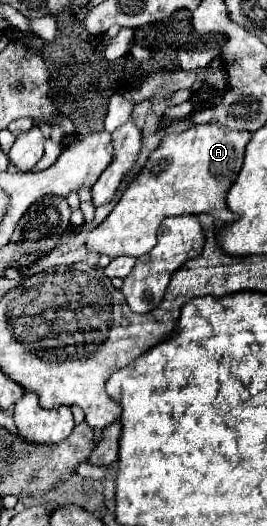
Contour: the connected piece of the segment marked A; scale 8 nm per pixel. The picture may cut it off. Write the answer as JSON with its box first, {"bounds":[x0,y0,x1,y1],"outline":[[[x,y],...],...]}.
{"bounds":[87,123,251,259],"outline":[[[203,123],[203,125],[191,125],[183,133],[171,133],[165,135],[157,149],[151,151],[149,159],[145,161],[143,169],[133,177],[129,187],[125,189],[123,197],[115,205],[115,209],[107,215],[107,219],[97,225],[93,231],[87,233],[87,249],[95,253],[109,255],[111,259],[117,259],[121,255],[133,255],[141,257],[147,251],[151,251],[157,243],[157,229],[159,223],[165,217],[171,215],[189,215],[189,213],[209,213],[215,217],[215,221],[229,223],[235,219],[235,215],[225,205],[225,193],[233,185],[241,165],[243,165],[243,153],[245,145],[249,143],[251,133],[247,131],[231,131],[219,123]]]}

